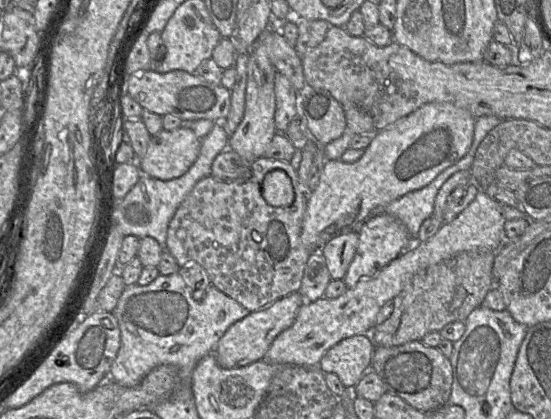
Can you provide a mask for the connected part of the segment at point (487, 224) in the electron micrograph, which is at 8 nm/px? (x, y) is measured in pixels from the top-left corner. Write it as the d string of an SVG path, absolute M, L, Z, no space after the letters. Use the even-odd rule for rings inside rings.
M485 192L478 193L453 221L443 224L427 241L414 243L375 276L359 281L335 299L323 296L314 302L305 302L298 310L294 323L274 339L262 360L279 365L318 367L319 361L331 347L343 339L375 328L381 307L387 301L394 300L420 271L464 251L497 251L505 241L505 222L502 205Z

